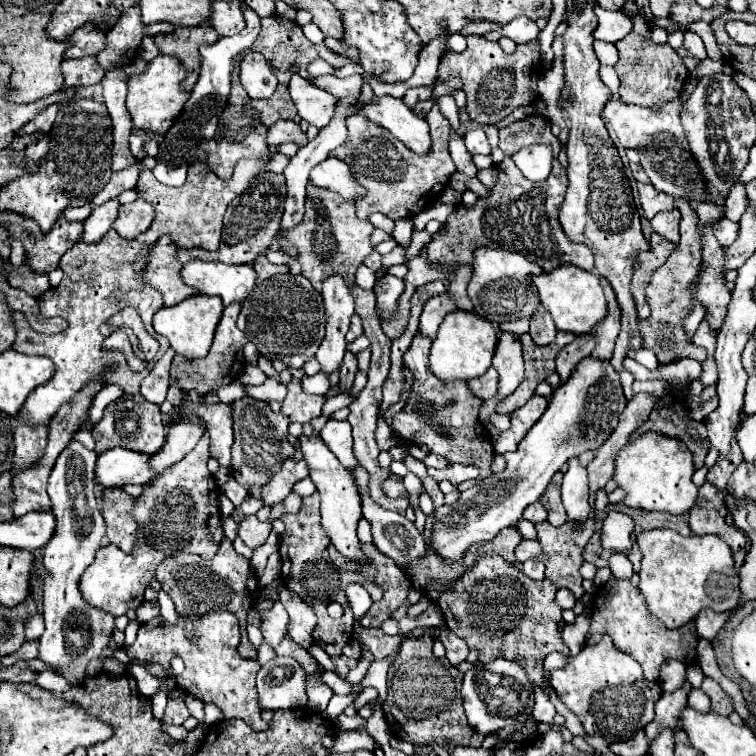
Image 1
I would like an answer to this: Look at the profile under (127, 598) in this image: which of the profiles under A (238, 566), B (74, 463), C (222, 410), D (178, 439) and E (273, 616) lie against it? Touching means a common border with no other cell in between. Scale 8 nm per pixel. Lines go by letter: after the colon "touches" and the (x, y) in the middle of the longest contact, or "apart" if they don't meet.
A: touches (191, 553)
B: touches (83, 596)
C: touches (208, 444)
D: touches (183, 458)
E: apart

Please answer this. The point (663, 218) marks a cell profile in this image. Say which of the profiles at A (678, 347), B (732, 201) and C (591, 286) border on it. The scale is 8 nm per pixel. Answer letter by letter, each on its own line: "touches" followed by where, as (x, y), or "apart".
A: touches (678, 224)
B: apart
C: apart

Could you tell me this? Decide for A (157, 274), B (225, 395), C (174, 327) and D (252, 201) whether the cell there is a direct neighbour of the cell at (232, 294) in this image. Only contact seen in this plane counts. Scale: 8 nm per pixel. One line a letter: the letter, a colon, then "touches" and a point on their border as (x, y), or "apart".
A: touches (185, 282)
B: apart
C: touches (213, 295)
D: touches (216, 259)

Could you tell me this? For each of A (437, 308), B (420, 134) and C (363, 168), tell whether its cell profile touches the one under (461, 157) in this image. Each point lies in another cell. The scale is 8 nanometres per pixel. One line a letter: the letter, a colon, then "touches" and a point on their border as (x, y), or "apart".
A: apart
B: apart
C: touches (449, 152)

